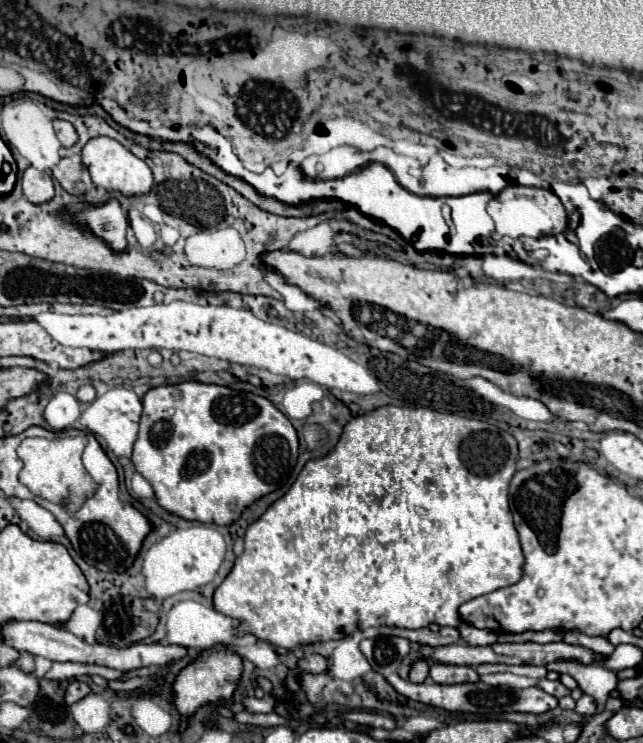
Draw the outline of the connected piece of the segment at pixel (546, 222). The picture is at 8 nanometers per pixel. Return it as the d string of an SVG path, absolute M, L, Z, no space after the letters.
M507 186L499 196L495 196L489 204L489 214L497 224L497 230L501 234L507 234L511 238L519 236L549 236L549 234L561 234L567 230L567 212L561 204L561 200L543 188L527 188L527 186Z

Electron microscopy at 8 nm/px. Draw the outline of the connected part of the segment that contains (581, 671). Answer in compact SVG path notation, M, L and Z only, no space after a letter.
M549 662L545 666L549 672L559 672L559 674L569 674L577 680L579 690L583 694L589 694L597 702L597 712L605 710L605 700L609 694L617 688L617 674L605 668L603 664L575 664L575 662Z

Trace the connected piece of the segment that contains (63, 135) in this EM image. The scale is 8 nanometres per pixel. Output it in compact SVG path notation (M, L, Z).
M53 120L53 128L57 132L59 142L65 148L69 148L69 146L73 146L77 142L77 132L75 132L75 128L73 128L71 122L67 122L67 120Z

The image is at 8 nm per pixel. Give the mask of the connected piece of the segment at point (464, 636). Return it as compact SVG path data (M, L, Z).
M459 624L457 626L461 640L469 646L491 646L497 642L497 634L491 630L479 630L479 628L471 628L469 624Z

